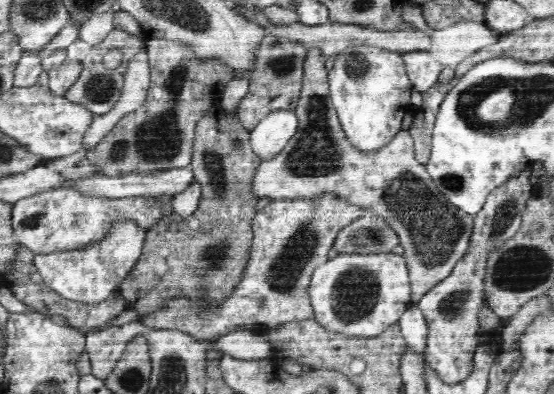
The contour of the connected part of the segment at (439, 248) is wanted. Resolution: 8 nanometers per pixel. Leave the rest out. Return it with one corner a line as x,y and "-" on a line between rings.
315,46
308,49
304,61
302,90
295,109
299,121
297,131
277,157
267,161
261,160
258,163
250,179
250,191
253,191
258,199
268,197
271,201
317,199
327,193
334,193
339,199
359,209
365,209
368,215
377,215
385,219
400,238
403,247
402,256
407,261
409,281
412,284
411,305
417,305
422,294
443,281
457,263
469,253
476,217
451,205
445,197
438,194
427,168
415,157
413,136
408,130
402,129
394,134
386,145
379,146
377,150
361,150
347,138
330,98
328,70
325,63
327,57
323,56
321,49

